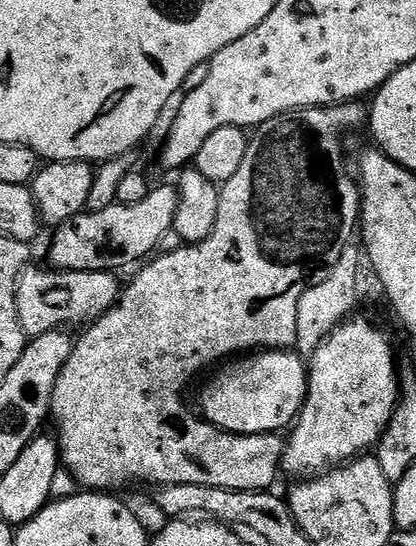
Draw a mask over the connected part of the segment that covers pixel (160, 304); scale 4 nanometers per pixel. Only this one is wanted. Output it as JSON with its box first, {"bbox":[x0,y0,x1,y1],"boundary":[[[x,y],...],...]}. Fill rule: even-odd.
{"bbox":[51,103,365,491],"boundary":[[[344,103],[317,109],[294,109],[291,113],[282,113],[258,126],[250,138],[245,163],[241,163],[241,168],[237,170],[237,175],[233,175],[233,179],[222,182],[219,190],[219,218],[210,235],[195,245],[184,244],[172,253],[158,254],[154,259],[148,260],[142,266],[144,269],[132,279],[131,286],[128,289],[126,286],[120,292],[117,304],[102,317],[90,322],[84,328],[87,330],[84,331],[83,338],[80,341],[78,338],[72,344],[69,363],[65,363],[53,391],[51,417],[59,424],[57,440],[62,464],[74,474],[80,486],[91,491],[119,491],[115,489],[130,481],[155,481],[156,486],[189,483],[241,491],[267,491],[274,486],[271,484],[274,483],[275,476],[281,473],[284,438],[279,433],[226,433],[224,429],[218,429],[216,425],[203,420],[198,412],[191,413],[190,407],[183,402],[183,392],[186,391],[187,384],[210,365],[218,366],[236,355],[247,355],[252,351],[291,349],[298,342],[297,309],[301,295],[305,295],[307,286],[322,281],[330,269],[337,267],[337,259],[341,259],[343,252],[352,244],[351,236],[354,233],[356,236],[357,233],[357,222],[361,217],[361,189],[352,170],[350,173],[346,163],[339,160],[343,157],[343,132],[350,125],[359,125],[362,121],[364,124],[365,109],[361,106],[359,103]]]}

